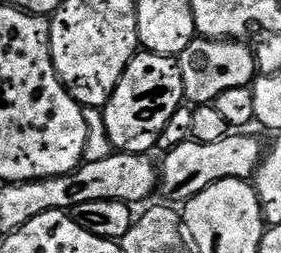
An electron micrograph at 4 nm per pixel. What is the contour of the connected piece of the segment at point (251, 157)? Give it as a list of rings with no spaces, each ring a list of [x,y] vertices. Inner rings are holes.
[[[247,132],[228,133],[226,138],[217,140],[214,144],[201,144],[194,140],[182,142],[177,148],[162,155],[163,166],[161,162],[158,167],[158,193],[163,193],[167,197],[164,199],[172,203],[182,204],[197,196],[197,192],[209,188],[209,184],[217,184],[217,180],[250,179],[259,169],[264,153],[265,146],[257,139],[250,138]]]

